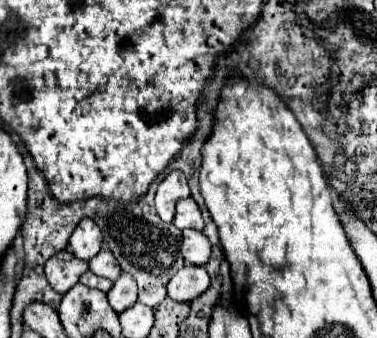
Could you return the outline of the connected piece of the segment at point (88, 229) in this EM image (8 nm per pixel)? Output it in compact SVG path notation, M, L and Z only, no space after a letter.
M82 218L68 240L68 250L80 260L90 260L100 252L100 242L102 234L96 222L92 218Z

